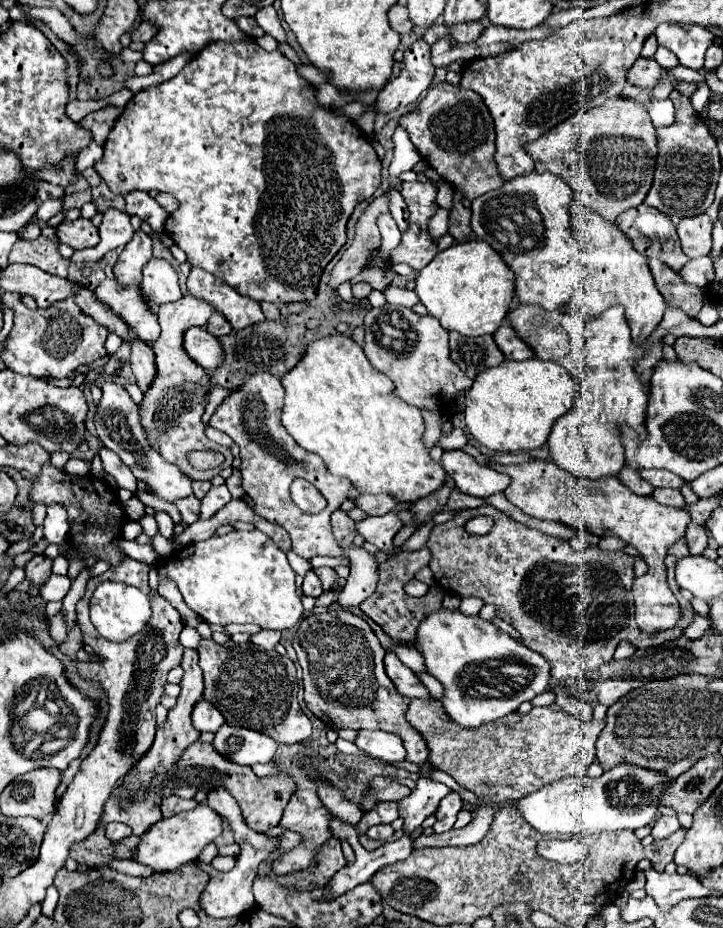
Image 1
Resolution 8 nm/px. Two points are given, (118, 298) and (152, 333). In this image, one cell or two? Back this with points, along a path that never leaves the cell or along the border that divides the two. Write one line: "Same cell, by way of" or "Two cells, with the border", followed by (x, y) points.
Same cell, by way of (138, 316)

